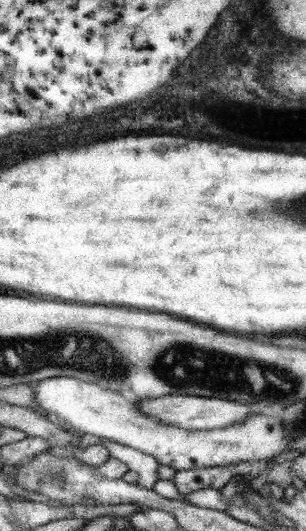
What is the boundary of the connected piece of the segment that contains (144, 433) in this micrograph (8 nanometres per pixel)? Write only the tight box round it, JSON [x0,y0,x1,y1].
[33,376,289,472]

